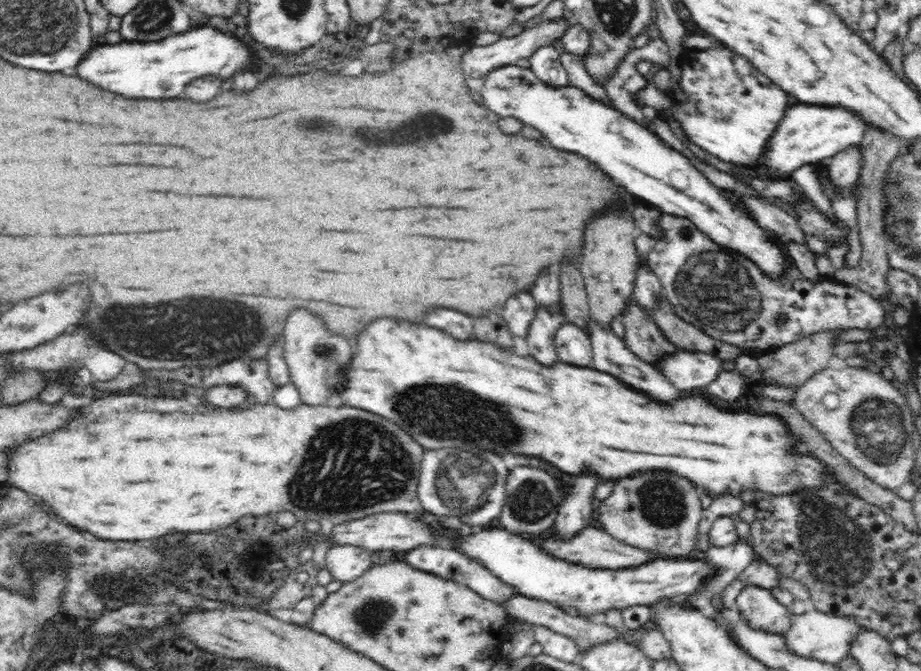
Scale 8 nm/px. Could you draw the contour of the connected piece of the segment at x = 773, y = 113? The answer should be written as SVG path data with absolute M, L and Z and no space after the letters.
M685 48L679 58L681 75L679 88L684 93L683 101L673 101L669 108L671 114L682 127L688 140L709 152L718 159L741 168L756 168L764 164L764 154L768 150L768 142L773 136L778 123L788 108L788 96L770 78L758 72L756 67L737 52L718 50L718 48L693 50Z

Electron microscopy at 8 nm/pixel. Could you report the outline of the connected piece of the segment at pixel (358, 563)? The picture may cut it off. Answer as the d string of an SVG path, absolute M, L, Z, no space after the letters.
M335 544L326 552L324 568L344 583L362 576L372 565L372 556L365 548Z

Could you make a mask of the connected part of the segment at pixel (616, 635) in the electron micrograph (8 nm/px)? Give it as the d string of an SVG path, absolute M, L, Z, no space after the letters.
M520 594L510 596L504 602L504 610L507 612L509 619L515 618L526 624L544 626L554 632L558 632L560 635L574 639L579 651L588 650L592 646L610 643L611 641L623 640L624 636L624 634L621 636L620 632L608 625L594 624L594 622L590 622L590 620L584 617L572 615L570 612L566 612L548 601L532 599Z

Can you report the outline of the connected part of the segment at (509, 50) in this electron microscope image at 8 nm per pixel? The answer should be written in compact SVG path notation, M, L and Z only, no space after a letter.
M560 17L559 19L547 19L533 28L524 29L518 36L512 36L512 38L502 37L486 46L476 46L466 50L466 54L462 56L461 66L462 72L465 76L465 81L470 87L472 97L478 101L482 101L482 97L478 94L479 89L483 84L483 80L487 74L490 74L495 68L501 66L515 65L520 58L530 58L540 47L554 45L556 40L561 40L564 33L569 28L572 20L568 17Z

